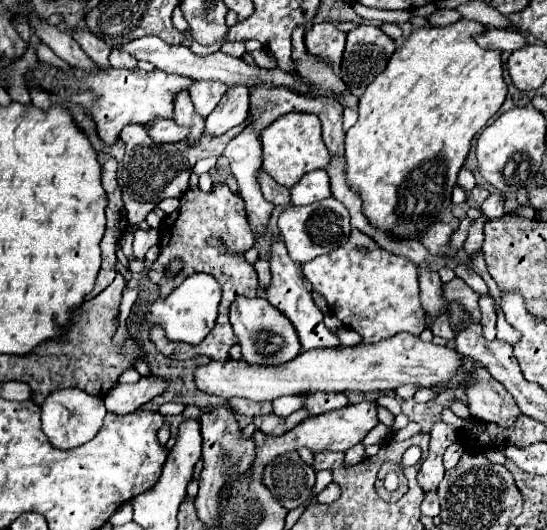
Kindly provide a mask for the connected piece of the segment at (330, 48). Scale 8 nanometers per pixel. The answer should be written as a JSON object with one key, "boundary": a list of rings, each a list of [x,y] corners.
{"boundary":[[[333,22],[315,24],[305,34],[305,48],[311,56],[317,56],[327,64],[339,66],[345,50],[345,34],[339,32]]]}

